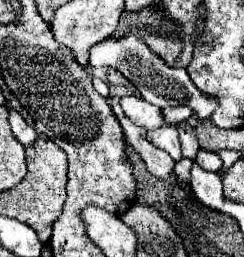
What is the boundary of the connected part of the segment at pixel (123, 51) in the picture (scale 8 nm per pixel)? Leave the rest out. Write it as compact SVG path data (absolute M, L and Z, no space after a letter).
M127 32L123 38L113 40L107 38L99 44L95 44L91 48L91 60L93 66L101 68L101 66L113 66L117 68L127 80L131 80L137 90L141 92L141 98L145 98L147 102L155 104L157 108L165 108L165 106L191 106L195 116L199 120L209 118L213 114L213 110L217 110L217 98L209 98L209 94L201 94L201 90L197 90L197 86L193 86L193 80L189 78L187 70L179 70L179 68L169 68L147 44L143 44L133 32Z

